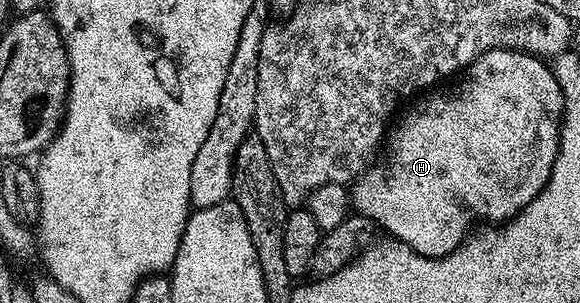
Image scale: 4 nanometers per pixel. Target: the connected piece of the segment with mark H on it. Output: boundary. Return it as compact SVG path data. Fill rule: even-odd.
M490 49L477 58L473 64L468 65L458 81L459 86L456 89L451 89L448 93L428 92L411 103L416 103L416 105L408 104L406 106L408 109L402 110L403 118L399 122L398 120L394 122L393 128L385 137L387 162L383 165L383 177L387 180L387 185L363 185L360 189L350 190L351 204L358 216L369 218L378 228L380 225L387 232L384 234L405 243L410 249L426 257L444 257L445 254L452 253L476 228L477 223L506 223L512 217L517 216L543 190L553 169L555 156L559 153L559 127L563 119L563 89L557 83L554 68L544 58L536 57L534 53L525 53L521 49Z

